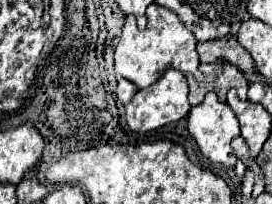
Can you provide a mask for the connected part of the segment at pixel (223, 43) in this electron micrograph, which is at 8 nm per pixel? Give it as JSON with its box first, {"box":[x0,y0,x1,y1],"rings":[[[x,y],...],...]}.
{"box":[198,36,256,74],"rings":[[[234,36],[200,42],[198,54],[200,54],[200,62],[228,62],[228,64],[240,68],[244,74],[256,72],[252,56],[248,56],[248,52],[240,46],[240,42]]]}

